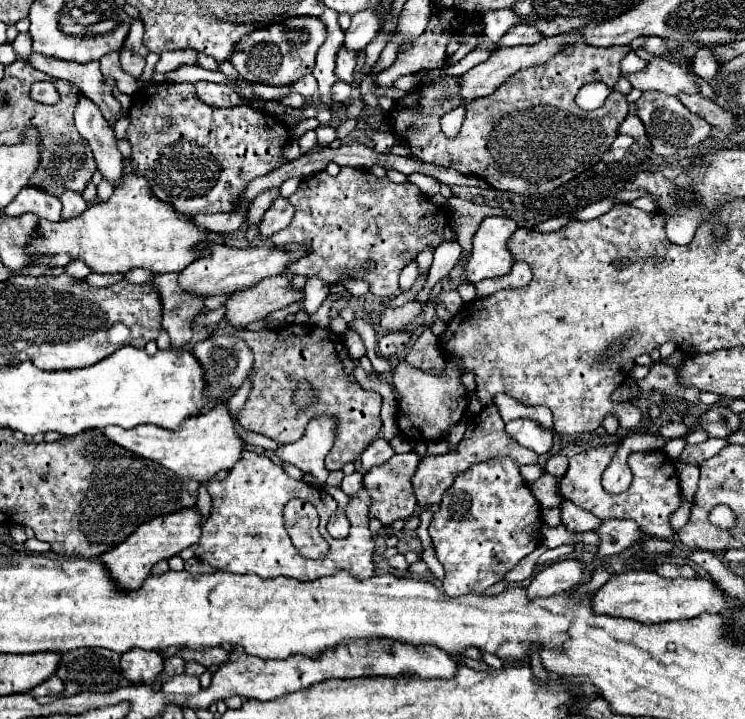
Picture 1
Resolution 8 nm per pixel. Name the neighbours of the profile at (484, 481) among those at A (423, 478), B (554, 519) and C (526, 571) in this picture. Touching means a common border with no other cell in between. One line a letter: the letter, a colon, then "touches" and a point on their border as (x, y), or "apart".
A: touches (473, 466)
B: touches (542, 517)
C: touches (520, 559)

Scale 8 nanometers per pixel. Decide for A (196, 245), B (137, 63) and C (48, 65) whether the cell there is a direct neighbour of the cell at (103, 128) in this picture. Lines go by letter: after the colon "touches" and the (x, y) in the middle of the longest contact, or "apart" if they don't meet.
A: touches (119, 182)
B: apart
C: touches (98, 108)

